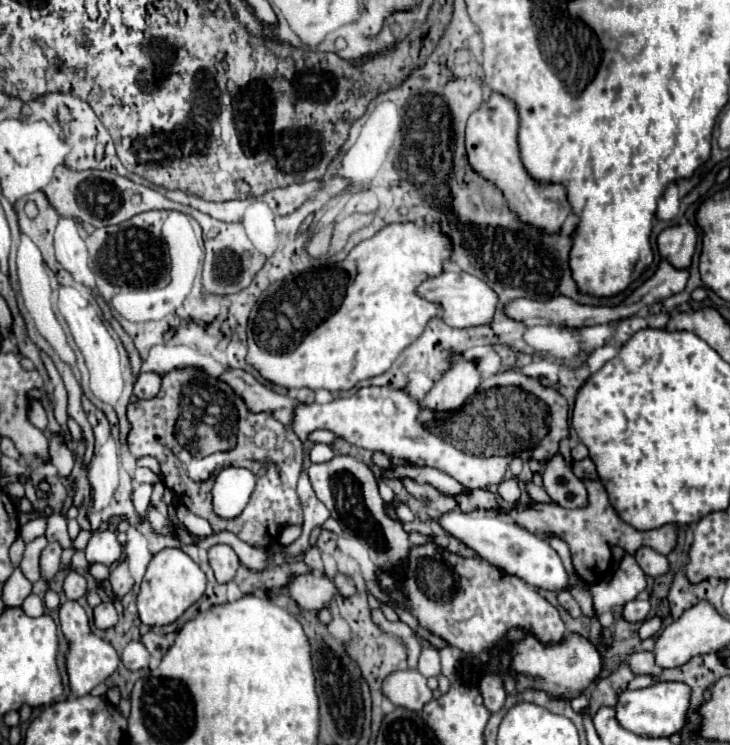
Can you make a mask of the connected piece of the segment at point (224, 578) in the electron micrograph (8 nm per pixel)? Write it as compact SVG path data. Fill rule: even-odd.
M228 544L212 546L208 550L208 558L210 558L210 566L212 566L218 582L230 582L238 570L238 566L240 566L236 552Z

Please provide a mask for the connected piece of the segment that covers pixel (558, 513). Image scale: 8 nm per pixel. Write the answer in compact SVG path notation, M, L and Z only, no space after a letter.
M586 480L584 484L586 484L588 494L590 494L588 508L566 510L566 508L560 508L558 504L553 502L535 503L530 504L530 506L522 506L521 503L517 503L510 510L510 516L522 528L526 528L530 532L540 532L540 534L554 532L560 538L564 538L568 542L568 546L570 546L570 552L572 552L574 570L580 576L580 580L586 582L586 584L600 582L602 574L608 570L608 564L610 564L610 558L612 558L608 544L620 546L620 548L624 548L630 554L634 554L642 546L650 546L658 554L672 552L672 548L676 546L676 526L674 524L668 524L668 526L662 526L662 528L654 528L654 530L644 530L644 532L636 530L636 528L632 528L630 524L626 524L626 522L622 522L618 518L616 510L612 508L612 504L608 500L608 492L602 486L602 482Z

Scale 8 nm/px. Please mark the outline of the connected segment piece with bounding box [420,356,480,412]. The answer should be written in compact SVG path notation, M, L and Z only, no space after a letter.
M456 356L452 360L452 368L434 384L434 388L420 402L420 408L432 412L452 412L458 410L468 396L472 396L478 388L480 376L476 364Z

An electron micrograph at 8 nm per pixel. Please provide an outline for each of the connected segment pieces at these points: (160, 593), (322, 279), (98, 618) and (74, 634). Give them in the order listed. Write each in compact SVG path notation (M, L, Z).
M164 548L148 564L138 592L138 614L148 626L166 626L180 618L206 590L206 574L180 548Z
M390 224L390 226L382 228L376 236L372 236L372 238L360 242L358 246L354 246L352 252L346 256L346 260L342 260L342 262L320 268L318 272L304 272L304 274L288 276L280 282L274 282L268 290L262 292L260 300L256 302L256 306L252 310L252 316L250 316L250 322L248 322L248 356L246 356L246 362L252 364L262 374L264 380L268 380L272 384L278 384L278 386L284 386L284 388L310 388L310 390L322 390L324 388L324 390L330 390L330 392L338 392L338 390L350 390L360 380L384 374L392 366L392 362L398 358L398 354L422 334L426 322L440 312L438 304L426 302L424 298L416 296L416 288L426 278L438 276L442 272L442 264L450 258L450 252L452 252L450 240L440 234L438 224L432 224L430 228L418 228L416 224Z
M102 602L94 608L94 624L98 628L106 630L106 628L116 626L116 622L118 622L118 614L116 614L116 608L112 602Z
M64 602L60 606L60 628L62 634L68 642L68 652L66 652L66 672L68 672L68 680L70 680L70 690L72 696L84 696L90 694L90 690L104 682L120 664L120 658L116 654L116 650L110 646L110 642L98 638L92 628L90 628L90 620L84 612L84 608L78 602Z

